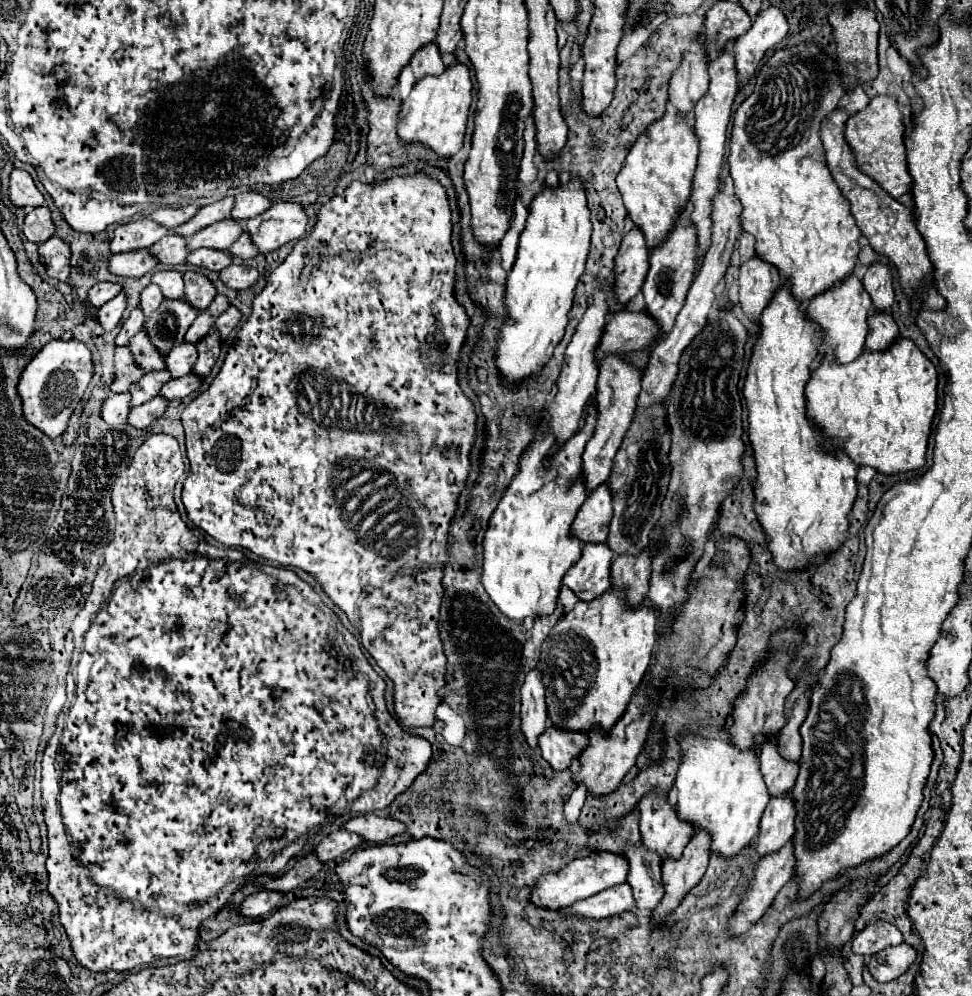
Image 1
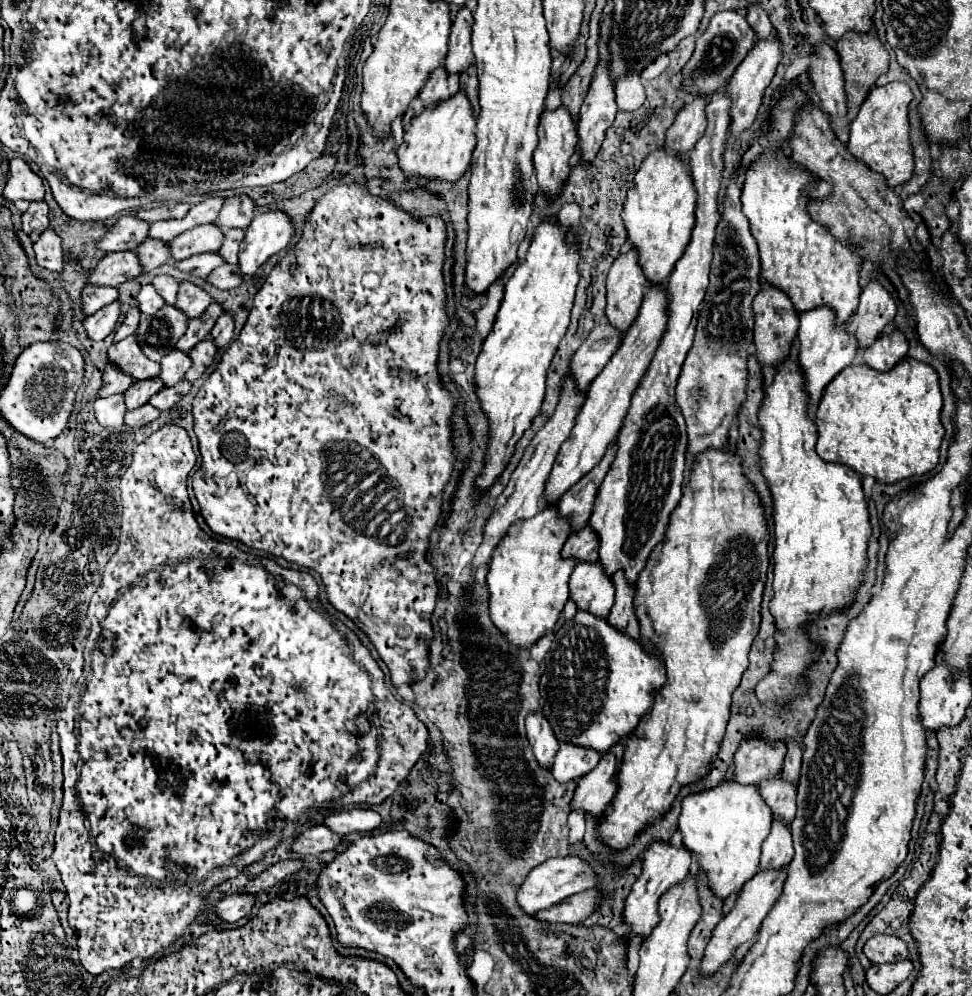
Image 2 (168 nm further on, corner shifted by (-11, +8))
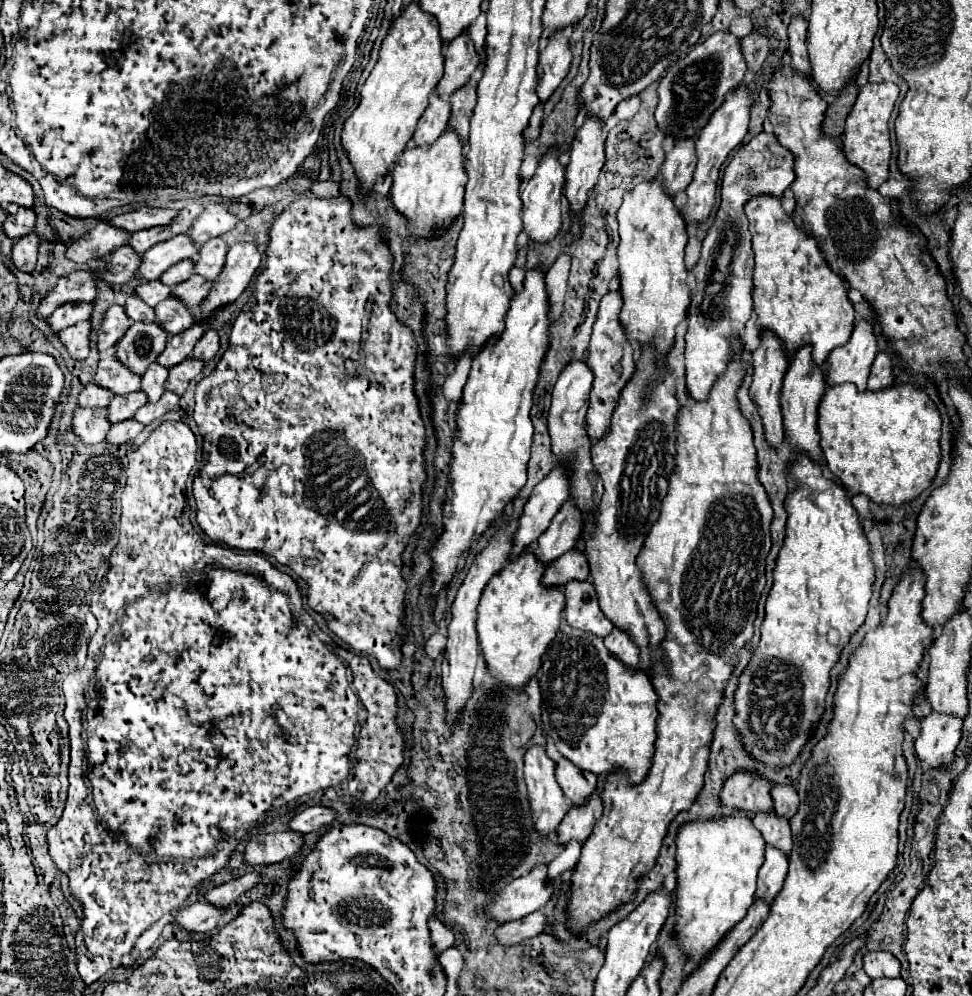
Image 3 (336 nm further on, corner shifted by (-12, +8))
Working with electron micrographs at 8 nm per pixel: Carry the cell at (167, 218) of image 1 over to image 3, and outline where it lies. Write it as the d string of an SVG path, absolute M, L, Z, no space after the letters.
M141 207L137 211L111 217L109 223L115 225L115 227L119 227L119 229L123 229L123 231L127 231L127 233L135 233L135 231L157 227L157 225L169 225L175 215L177 215L177 211L171 211L171 209Z

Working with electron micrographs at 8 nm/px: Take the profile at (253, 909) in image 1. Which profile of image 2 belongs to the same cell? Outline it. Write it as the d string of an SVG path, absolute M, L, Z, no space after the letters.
M234 893L234 895L224 895L224 899L216 905L216 915L228 923L236 923L242 917L250 915L252 907L256 905L256 895L252 893Z

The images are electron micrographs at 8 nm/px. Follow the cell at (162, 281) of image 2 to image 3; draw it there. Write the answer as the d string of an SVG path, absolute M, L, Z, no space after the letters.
M147 281L135 287L135 295L141 297L149 307L155 307L159 301L167 299L171 295L171 287L163 285L161 281Z

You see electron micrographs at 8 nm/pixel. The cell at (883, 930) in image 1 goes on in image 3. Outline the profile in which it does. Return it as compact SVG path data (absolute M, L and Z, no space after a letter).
M873 951L873 953L867 953L863 957L863 971L871 979L901 977L899 967L901 967L899 961L895 957L891 957L891 953L887 953L887 951Z

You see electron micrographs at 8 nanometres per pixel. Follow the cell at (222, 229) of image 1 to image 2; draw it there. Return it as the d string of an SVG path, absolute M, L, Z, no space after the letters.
M214 223L194 227L170 241L172 255L176 261L182 261L186 257L206 253L206 251L216 253L222 247L222 237L224 237L224 231L218 229L218 225L214 225Z

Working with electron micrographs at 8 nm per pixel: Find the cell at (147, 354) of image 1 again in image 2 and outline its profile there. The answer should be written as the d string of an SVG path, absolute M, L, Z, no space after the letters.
M130 335L130 337L114 343L114 345L108 349L108 359L114 361L122 371L130 373L134 379L158 377L160 363L150 361L150 359L142 353L142 347L138 345L136 335Z

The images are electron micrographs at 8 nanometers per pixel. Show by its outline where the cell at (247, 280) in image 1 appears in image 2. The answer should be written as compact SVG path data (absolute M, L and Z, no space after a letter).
M222 265L218 269L214 269L208 275L208 281L220 289L234 289L240 283L244 283L246 277L238 277L238 267L236 265Z

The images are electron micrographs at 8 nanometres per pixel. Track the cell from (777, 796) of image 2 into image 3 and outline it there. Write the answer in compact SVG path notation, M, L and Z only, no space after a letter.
M757 813L753 817L753 825L759 829L767 845L775 845L775 849L785 855L791 853L791 829L787 819L777 817L775 813Z

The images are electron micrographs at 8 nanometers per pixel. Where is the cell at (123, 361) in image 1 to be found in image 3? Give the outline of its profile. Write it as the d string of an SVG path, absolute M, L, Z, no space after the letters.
M87 383L81 393L79 393L79 399L77 399L77 405L79 407L91 407L91 409L99 409L99 407L107 407L109 401L113 399L113 395L107 391L107 389L99 389L95 387L93 383Z

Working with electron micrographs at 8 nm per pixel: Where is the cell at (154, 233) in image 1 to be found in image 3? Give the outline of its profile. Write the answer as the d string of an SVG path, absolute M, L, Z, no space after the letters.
M99 223L97 227L81 235L77 241L73 241L65 251L65 257L75 263L87 263L89 259L103 259L113 249L125 245L129 237L131 233L125 233L107 223Z

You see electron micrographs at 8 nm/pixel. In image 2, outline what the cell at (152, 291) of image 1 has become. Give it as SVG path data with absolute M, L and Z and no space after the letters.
M144 285L138 293L138 307L144 315L154 315L158 309L162 309L164 301L158 297L158 291L152 285Z

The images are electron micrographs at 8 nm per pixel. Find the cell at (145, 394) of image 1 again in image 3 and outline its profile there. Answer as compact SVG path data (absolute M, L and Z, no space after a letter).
M135 391L123 397L115 397L111 399L111 403L107 405L107 421L111 423L119 423L119 421L127 421L133 417L133 413L143 407L147 403L147 397L143 391Z

